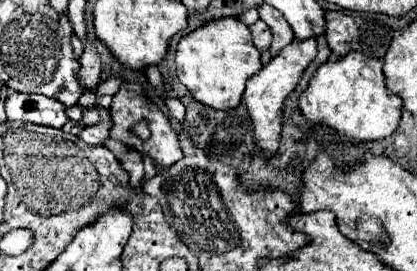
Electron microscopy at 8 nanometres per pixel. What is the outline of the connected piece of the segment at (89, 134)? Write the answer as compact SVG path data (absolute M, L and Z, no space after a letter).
M111 121L99 123L99 125L95 125L95 127L87 127L87 129L81 131L79 139L83 139L87 145L101 147L101 145L105 145L105 141L107 141L107 137L109 137L109 129L111 129L111 127L113 127Z

